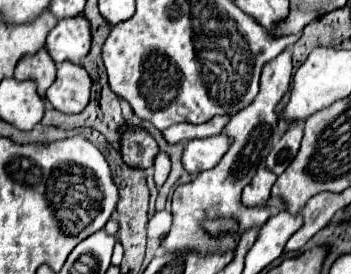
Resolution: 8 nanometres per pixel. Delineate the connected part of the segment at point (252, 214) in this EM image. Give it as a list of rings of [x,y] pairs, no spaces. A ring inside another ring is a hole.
[[[284,50],[280,56],[276,56],[272,62],[268,62],[264,66],[262,78],[260,78],[260,92],[254,98],[254,102],[250,106],[246,106],[242,112],[238,112],[238,116],[234,116],[224,126],[222,134],[226,134],[232,142],[230,142],[228,152],[222,156],[222,160],[214,168],[200,172],[190,184],[176,188],[176,192],[172,196],[174,222],[172,222],[170,232],[162,240],[166,252],[178,252],[178,250],[210,252],[210,250],[234,248],[238,244],[238,236],[242,236],[242,232],[246,232],[246,228],[262,226],[274,214],[274,210],[270,210],[268,206],[262,206],[262,208],[242,206],[240,194],[242,194],[242,188],[254,176],[254,172],[258,170],[258,164],[264,162],[264,158],[268,156],[268,152],[272,148],[272,132],[274,132],[276,120],[278,120],[274,108],[280,102],[280,98],[288,92],[290,78],[292,78],[292,56],[288,50]],[[218,218],[238,220],[238,224],[240,224],[238,234],[230,234],[230,236],[222,236],[222,238],[206,236],[206,232],[202,232],[202,222],[218,220]]]

